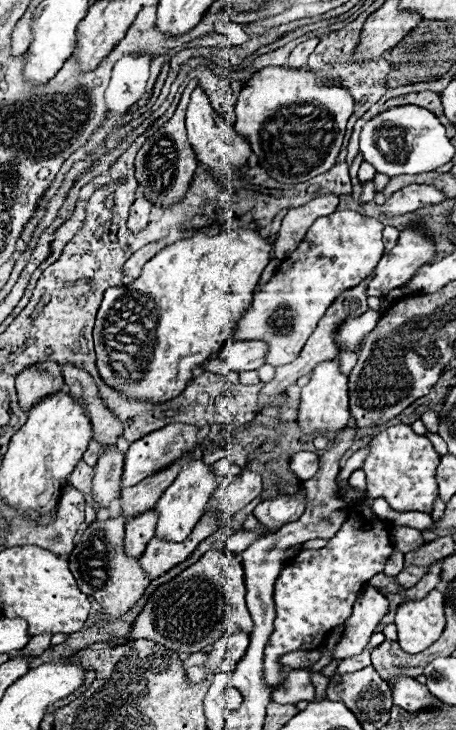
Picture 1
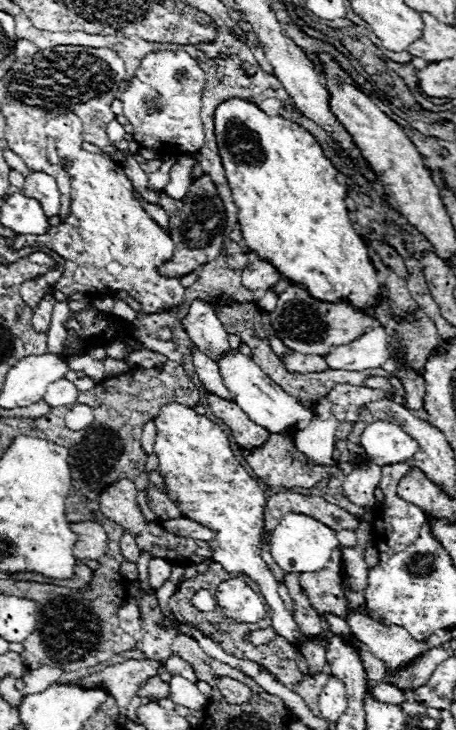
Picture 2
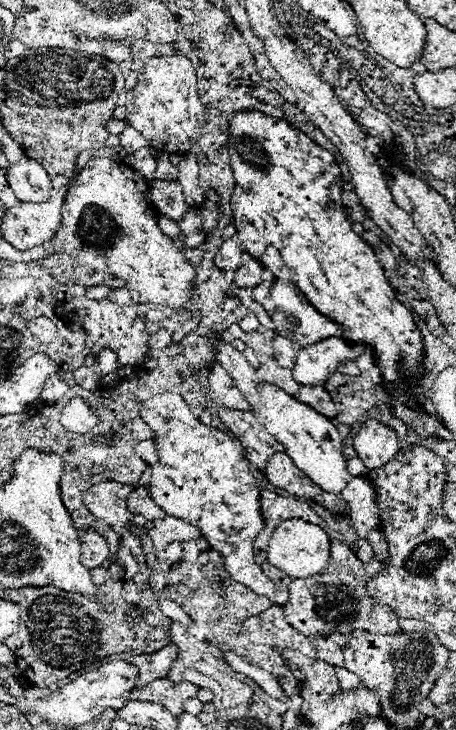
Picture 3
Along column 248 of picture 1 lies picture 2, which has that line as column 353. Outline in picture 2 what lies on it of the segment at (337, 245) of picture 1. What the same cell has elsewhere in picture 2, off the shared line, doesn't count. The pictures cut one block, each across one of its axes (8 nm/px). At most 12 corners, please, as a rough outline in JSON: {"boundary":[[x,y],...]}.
{"boundary":[[290,286],[270,312],[294,352],[326,356],[374,314]]}

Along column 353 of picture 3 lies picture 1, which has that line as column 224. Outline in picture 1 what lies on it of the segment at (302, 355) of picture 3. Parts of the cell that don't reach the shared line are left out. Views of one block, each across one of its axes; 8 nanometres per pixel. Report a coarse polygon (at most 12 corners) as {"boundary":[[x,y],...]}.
{"boundary":[[230,340],[218,354],[234,372],[258,370],[266,344]]}

